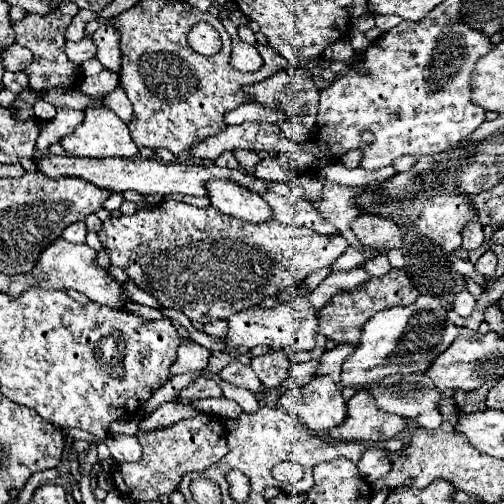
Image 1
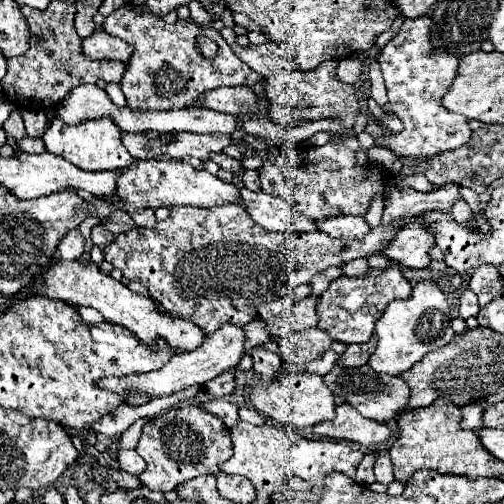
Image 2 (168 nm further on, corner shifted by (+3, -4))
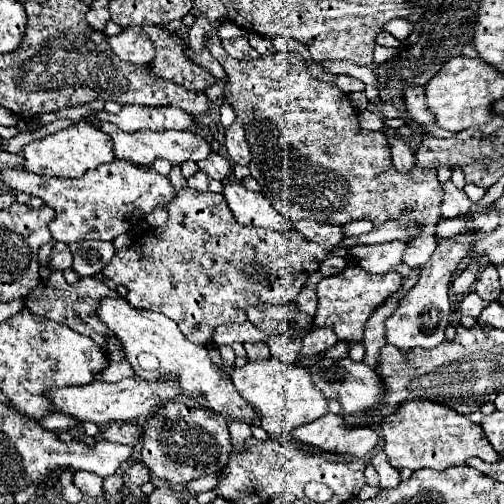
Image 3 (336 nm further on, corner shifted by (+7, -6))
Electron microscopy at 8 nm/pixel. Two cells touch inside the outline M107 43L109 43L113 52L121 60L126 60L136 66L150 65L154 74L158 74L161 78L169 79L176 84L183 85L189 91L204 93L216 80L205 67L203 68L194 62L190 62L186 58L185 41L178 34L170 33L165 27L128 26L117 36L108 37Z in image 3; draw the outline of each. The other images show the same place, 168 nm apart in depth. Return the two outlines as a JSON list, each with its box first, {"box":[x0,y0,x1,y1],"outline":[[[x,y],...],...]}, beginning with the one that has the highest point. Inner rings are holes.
[{"box":[107,25,156,66],"outline":[[[139,25],[128,26],[117,36],[108,37],[107,43],[117,57],[136,66],[152,65],[156,57],[152,38]]]},{"box":[144,26,216,93],"outline":[[[145,26],[144,29],[155,45],[156,57],[152,65],[150,65],[154,74],[158,74],[161,78],[169,79],[176,84],[183,85],[185,89],[197,93],[204,93],[205,90],[214,84],[216,78],[205,67],[203,68],[194,62],[190,62],[186,58],[185,41],[178,34],[170,33],[162,26]]]}]

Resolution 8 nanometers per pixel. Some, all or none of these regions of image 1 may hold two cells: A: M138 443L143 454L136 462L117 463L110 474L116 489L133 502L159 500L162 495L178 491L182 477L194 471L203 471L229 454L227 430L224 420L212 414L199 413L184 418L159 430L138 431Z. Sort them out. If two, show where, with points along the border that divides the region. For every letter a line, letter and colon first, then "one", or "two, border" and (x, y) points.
A: one

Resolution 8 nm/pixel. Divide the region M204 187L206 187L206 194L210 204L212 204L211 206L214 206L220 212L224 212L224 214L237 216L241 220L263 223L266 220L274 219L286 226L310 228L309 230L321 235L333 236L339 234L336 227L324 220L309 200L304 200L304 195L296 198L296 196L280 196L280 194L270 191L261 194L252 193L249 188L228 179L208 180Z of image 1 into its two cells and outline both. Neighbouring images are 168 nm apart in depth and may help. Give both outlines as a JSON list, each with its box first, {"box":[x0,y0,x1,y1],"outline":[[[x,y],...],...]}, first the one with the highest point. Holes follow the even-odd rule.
[{"box":[204,179,273,223],"outline":[[[213,179],[208,180],[204,187],[211,206],[224,214],[237,216],[252,223],[263,223],[273,219],[272,209],[261,194],[252,193],[249,188],[235,181]]]},{"box":[261,191,339,236],"outline":[[[267,191],[261,193],[261,196],[270,205],[273,219],[286,226],[310,228],[309,230],[326,236],[339,234],[336,227],[324,220],[309,200],[304,200],[304,195],[296,198],[296,196],[280,196],[275,192]]]}]

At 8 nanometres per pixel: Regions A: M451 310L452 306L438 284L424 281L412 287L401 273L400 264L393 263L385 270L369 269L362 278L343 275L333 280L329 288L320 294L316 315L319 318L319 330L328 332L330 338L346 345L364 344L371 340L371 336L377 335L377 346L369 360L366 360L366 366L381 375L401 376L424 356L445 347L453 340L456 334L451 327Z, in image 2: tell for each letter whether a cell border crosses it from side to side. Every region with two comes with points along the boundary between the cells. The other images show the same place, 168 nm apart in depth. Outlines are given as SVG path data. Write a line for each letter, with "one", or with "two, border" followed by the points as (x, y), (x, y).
A: two, border (413, 287), (409, 296), (404, 299), (394, 299), (382, 311), (374, 322), (374, 334)

